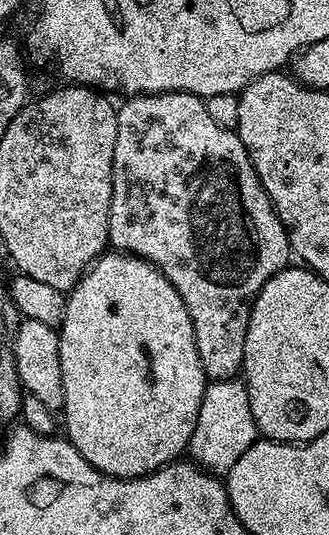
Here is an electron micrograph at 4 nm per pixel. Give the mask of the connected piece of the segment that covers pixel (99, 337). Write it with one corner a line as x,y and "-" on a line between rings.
119,250
109,251
107,254
100,257
83,276
80,277
76,287
71,292
67,293
66,303
64,306
64,321
60,323
58,329
60,334
60,361
62,362
62,390
64,391
64,406
62,409
62,428
65,428
67,439
72,441
72,444
78,450
78,454
82,454
82,458
86,458
86,462
90,462
90,466
94,466
100,472
105,472
107,476
117,476
120,480
135,480
137,476
148,476
152,472
159,472
165,464
171,464
177,458
185,455
190,438
194,434
194,426
198,422
198,410
202,406
202,394
206,387
206,377
202,370
202,362
198,358
198,346
194,338
194,326
190,314
186,310
186,302
182,302
182,298
178,294
178,290
174,290
174,286
167,280
164,275
156,269
148,260
141,260
140,257
131,254
125,254

